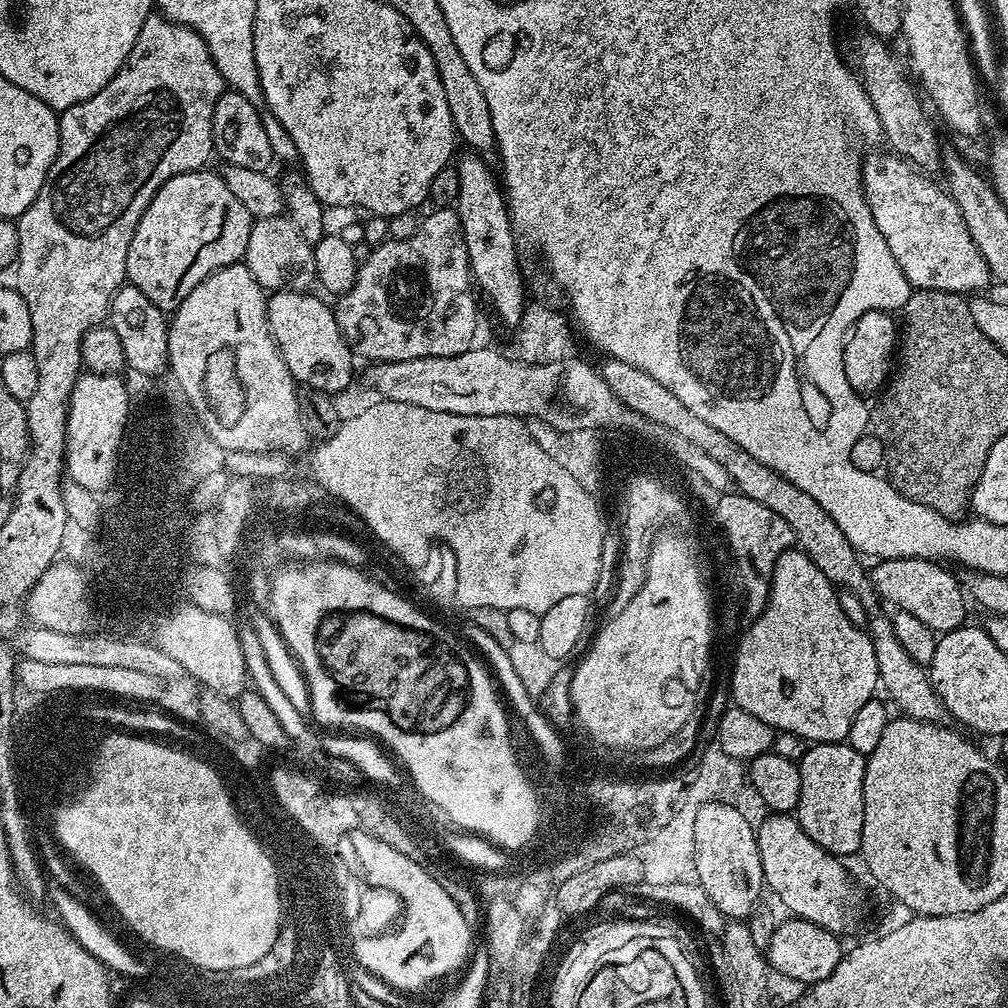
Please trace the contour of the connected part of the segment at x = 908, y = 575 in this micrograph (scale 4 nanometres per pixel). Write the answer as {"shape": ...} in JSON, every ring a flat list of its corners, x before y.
{"shape":[[898,558,897,560,876,560,871,565,870,575,874,590,885,605,893,604,893,609,914,614,914,618,926,622,933,632,943,634,961,627,964,620,964,600,966,592,961,581,947,572,943,563,922,558]]}

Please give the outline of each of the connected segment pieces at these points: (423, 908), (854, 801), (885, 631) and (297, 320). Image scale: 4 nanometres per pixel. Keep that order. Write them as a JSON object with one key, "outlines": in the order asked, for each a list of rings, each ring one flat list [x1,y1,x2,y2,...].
{"outlines":[[[363,830,351,833,351,840,359,871,364,871,365,878,374,887,393,892,402,905,402,915,395,927,370,937,361,948,356,948,356,953,364,959,364,970,401,994,420,992,435,980,444,980,456,971,459,973,473,953,474,928,466,922,466,918,462,918,462,910,454,906,454,898,446,894,444,887,430,875,425,865,416,864,406,858,406,854,398,854,394,846,386,846,386,842]],[[847,742,834,744,813,743,807,752,798,761,800,777,802,778,802,792,798,794,798,806,795,810,796,821,806,830,822,850,826,850,830,856,849,858,856,856,860,851,862,842,862,818,864,817,864,765,866,757,858,754]],[[869,615,866,631,872,638,874,646,874,658,878,658,878,674,880,675,880,684,888,691,887,699,893,705,897,704,901,708,903,715,909,720,921,720,931,724,944,724,946,713,944,703,938,698,934,690,932,680,928,676,925,665,914,662,906,650,902,650,902,642,894,634,892,625,892,616]],[[308,290,273,291,268,296,268,325,297,385,308,390,337,394,352,384,354,349,340,332,333,305,327,299,319,300,312,294]]]}

